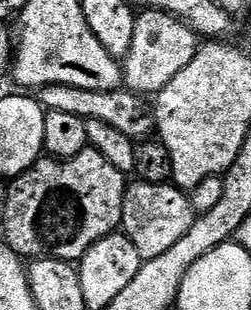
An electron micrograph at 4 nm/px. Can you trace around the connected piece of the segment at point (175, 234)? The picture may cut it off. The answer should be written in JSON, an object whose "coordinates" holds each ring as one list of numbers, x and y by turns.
{"coordinates":[[139,180,133,181,124,191,120,226,122,233,138,248,138,256,142,260,162,256,172,245,178,244,186,232,190,232,190,224,194,219,192,201,185,191,175,184,163,182,150,184]]}

